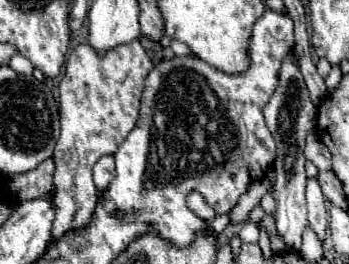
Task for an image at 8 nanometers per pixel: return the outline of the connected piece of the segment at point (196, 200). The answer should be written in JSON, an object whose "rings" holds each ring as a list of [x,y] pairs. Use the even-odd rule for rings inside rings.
{"rings":[[[191,192],[191,194],[187,196],[187,206],[189,206],[199,218],[203,218],[203,220],[207,220],[207,222],[213,222],[215,212],[213,208],[205,202],[205,198],[203,198],[199,192]]]}

